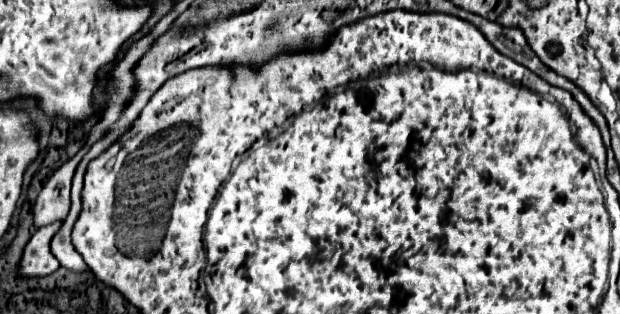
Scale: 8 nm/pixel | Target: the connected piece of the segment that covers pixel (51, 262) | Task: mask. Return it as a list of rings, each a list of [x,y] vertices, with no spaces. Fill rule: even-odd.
[[[60,222],[48,224],[34,232],[30,242],[26,244],[22,258],[18,262],[18,274],[22,278],[34,278],[34,276],[48,276],[60,268],[60,262],[50,252],[50,240],[56,234],[56,228],[60,228]]]

